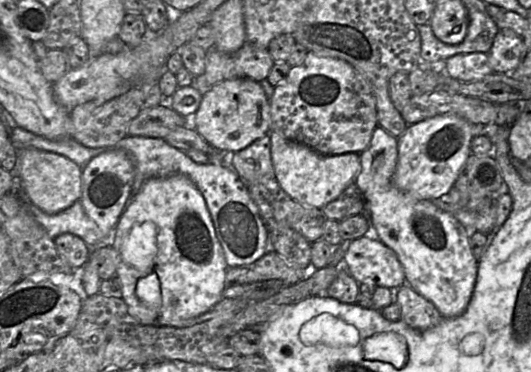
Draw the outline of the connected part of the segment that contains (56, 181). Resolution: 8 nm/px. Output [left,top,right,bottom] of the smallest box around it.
[17,147,83,214]

